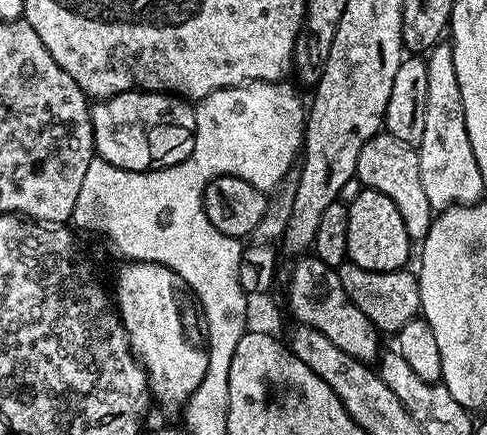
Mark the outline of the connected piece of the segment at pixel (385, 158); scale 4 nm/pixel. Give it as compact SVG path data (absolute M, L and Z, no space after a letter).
M380 132L375 138L368 140L364 148L360 148L356 178L365 189L380 192L396 204L411 243L421 244L425 240L428 228L434 223L436 211L428 204L424 183L420 181L420 160L415 147L406 146L396 140L396 136Z

